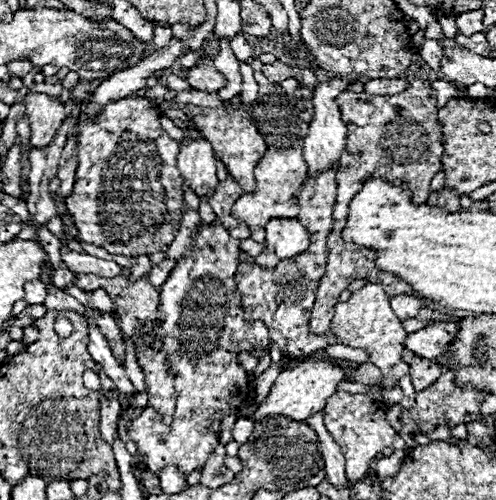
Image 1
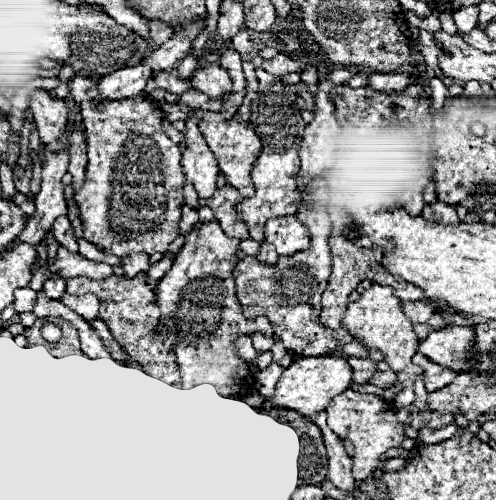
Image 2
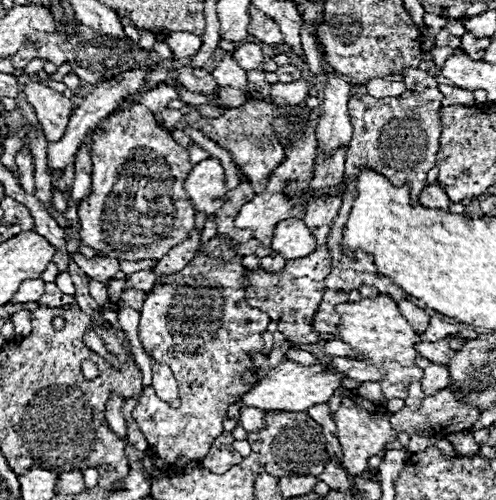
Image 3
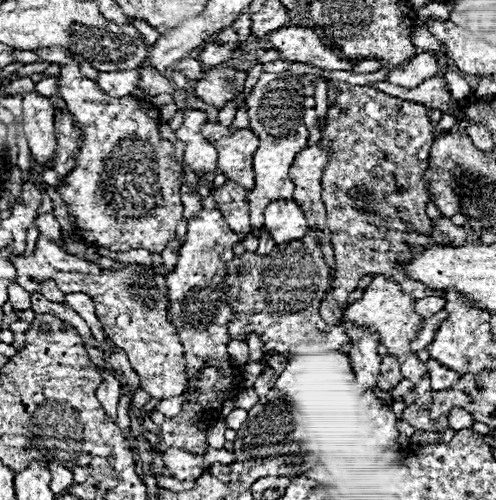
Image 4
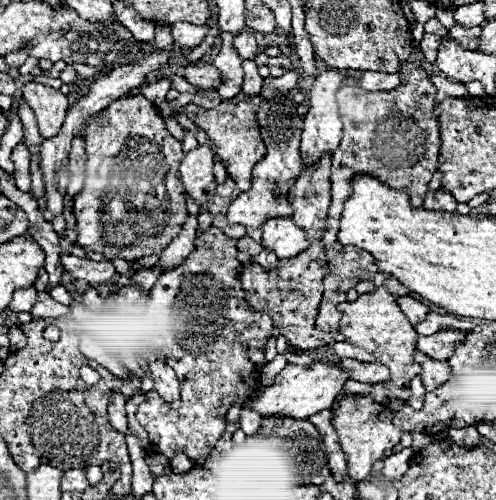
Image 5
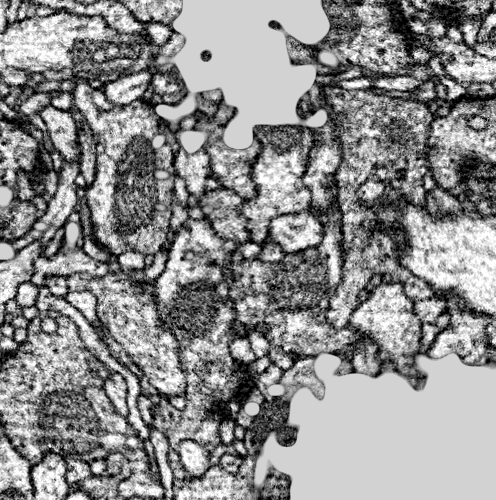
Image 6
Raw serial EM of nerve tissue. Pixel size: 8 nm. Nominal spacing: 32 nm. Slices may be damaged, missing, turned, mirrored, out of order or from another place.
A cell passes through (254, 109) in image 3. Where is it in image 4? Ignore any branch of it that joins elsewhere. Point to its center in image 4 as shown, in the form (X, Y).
(237, 147)

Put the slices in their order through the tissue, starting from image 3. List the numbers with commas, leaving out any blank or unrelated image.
3, 5, 1, 2, 6, 4

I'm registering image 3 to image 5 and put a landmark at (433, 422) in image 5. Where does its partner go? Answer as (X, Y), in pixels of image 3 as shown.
(430, 424)

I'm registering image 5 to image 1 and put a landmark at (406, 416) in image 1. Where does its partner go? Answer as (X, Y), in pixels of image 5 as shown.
(415, 416)

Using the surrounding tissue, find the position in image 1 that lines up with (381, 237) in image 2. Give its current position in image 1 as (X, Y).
(382, 232)

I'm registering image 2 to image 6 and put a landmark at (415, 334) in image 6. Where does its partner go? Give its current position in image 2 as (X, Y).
(408, 333)

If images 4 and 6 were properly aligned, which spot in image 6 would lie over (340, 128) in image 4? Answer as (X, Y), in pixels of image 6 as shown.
(343, 131)

